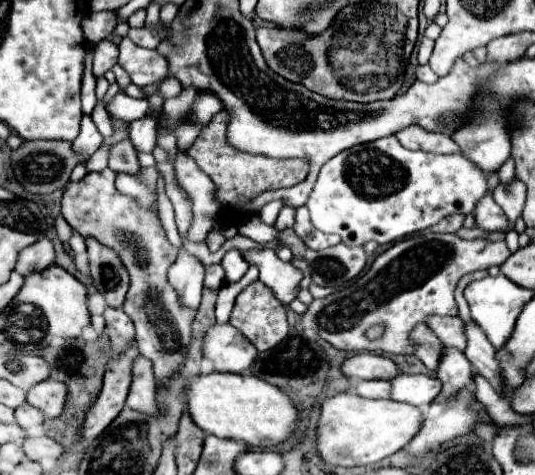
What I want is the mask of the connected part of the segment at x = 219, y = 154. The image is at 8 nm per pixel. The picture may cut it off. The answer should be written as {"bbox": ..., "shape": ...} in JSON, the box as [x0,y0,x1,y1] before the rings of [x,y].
{"bbox":[187,111,309,219],"shape":[[[223,111],[219,115],[215,115],[207,123],[207,129],[203,129],[203,133],[195,139],[195,145],[191,145],[191,149],[187,153],[195,159],[195,163],[201,167],[201,171],[205,171],[217,185],[219,201],[223,203],[223,211],[221,211],[223,217],[219,217],[219,219],[233,219],[237,201],[251,199],[261,191],[281,189],[281,187],[291,187],[295,183],[301,183],[307,177],[309,165],[305,165],[305,161],[299,161],[299,159],[271,159],[271,157],[237,151],[225,139],[225,129],[227,129],[225,115],[227,113],[223,113]]]}

